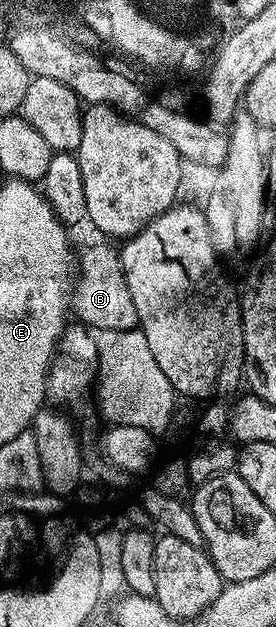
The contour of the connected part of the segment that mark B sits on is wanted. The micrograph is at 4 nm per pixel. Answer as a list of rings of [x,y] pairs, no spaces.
[[[99,239],[77,253],[77,272],[73,277],[73,292],[69,301],[84,326],[92,330],[134,329],[139,324],[137,307],[133,307],[133,295],[129,295],[129,283],[125,279],[119,249],[110,240]]]

